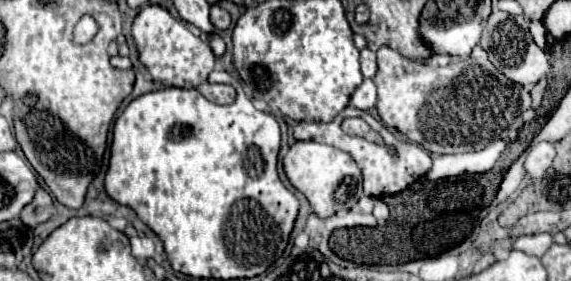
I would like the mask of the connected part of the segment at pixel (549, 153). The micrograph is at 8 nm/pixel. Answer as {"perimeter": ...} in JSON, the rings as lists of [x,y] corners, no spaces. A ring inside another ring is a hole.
{"perimeter":[[[537,143],[527,151],[527,159],[525,159],[525,171],[535,177],[535,175],[545,175],[545,171],[551,167],[555,159],[555,147],[551,143]]]}

